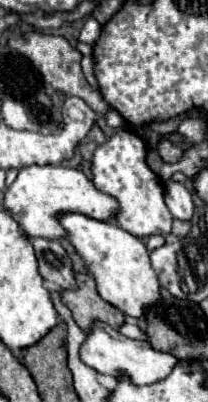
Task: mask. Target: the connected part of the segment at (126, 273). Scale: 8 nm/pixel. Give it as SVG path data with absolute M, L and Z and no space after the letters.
M67 213L59 217L59 221L65 227L69 241L87 263L89 273L95 277L99 295L125 315L145 319L145 311L161 301L161 283L149 263L147 247L117 223L93 221L75 213Z

